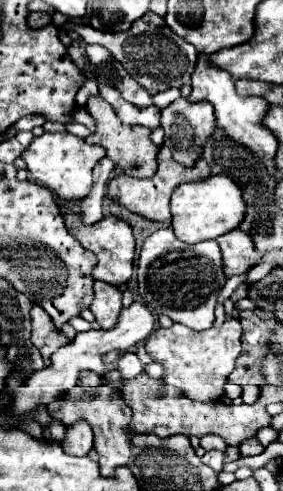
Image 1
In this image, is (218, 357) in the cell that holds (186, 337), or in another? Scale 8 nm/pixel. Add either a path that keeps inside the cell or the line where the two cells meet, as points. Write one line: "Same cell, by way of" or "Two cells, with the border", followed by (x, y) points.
Same cell, by way of (202, 354)

